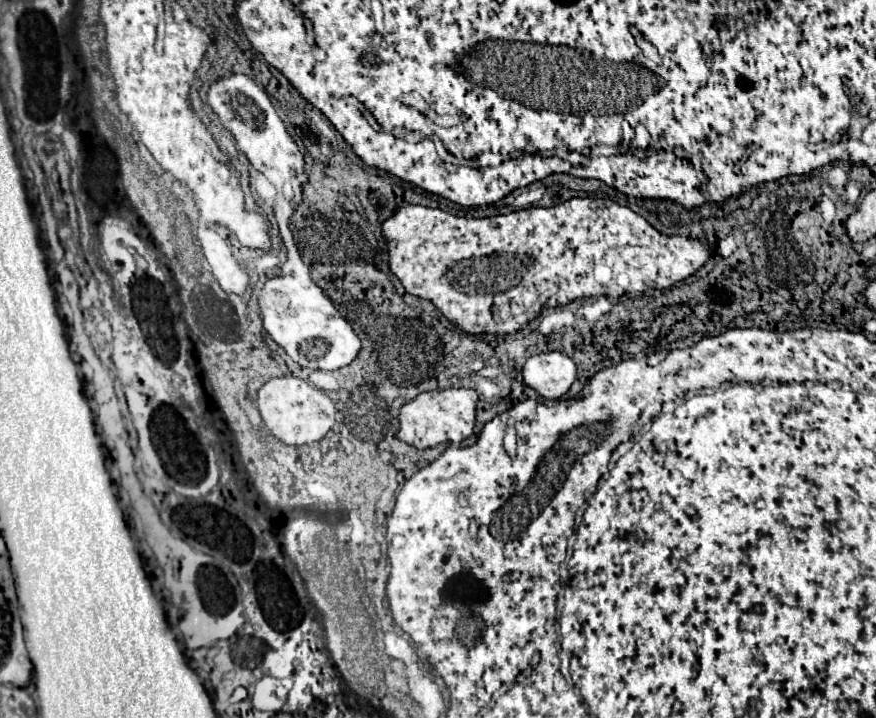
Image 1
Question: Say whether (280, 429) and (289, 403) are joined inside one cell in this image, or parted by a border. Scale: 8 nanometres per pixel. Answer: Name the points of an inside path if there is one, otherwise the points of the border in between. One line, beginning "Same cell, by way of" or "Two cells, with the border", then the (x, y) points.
Same cell, by way of (284, 416)

